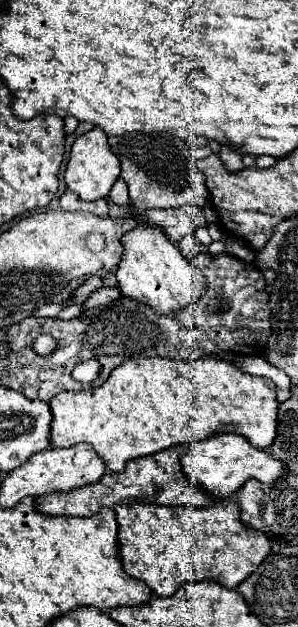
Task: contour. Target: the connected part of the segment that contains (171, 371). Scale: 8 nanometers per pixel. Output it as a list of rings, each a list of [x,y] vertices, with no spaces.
[[[215,355],[203,357],[199,361],[169,361],[169,359],[159,359],[159,357],[155,357],[155,359],[131,359],[131,361],[125,361],[123,365],[119,365],[101,387],[97,387],[93,391],[77,391],[77,393],[65,391],[65,393],[59,393],[57,397],[53,397],[49,401],[49,407],[51,407],[51,413],[53,413],[53,421],[51,421],[51,449],[61,449],[61,447],[75,445],[75,443],[89,443],[91,447],[95,447],[97,455],[103,459],[103,463],[107,465],[107,469],[111,473],[121,473],[121,469],[125,469],[125,463],[131,461],[131,459],[147,457],[147,455],[159,453],[163,449],[175,447],[175,445],[191,445],[191,443],[203,441],[207,437],[213,437],[217,433],[237,433],[237,435],[243,435],[255,449],[267,451],[271,447],[273,435],[277,431],[275,383],[265,379],[265,377],[253,377],[249,373],[243,373],[243,371],[239,371],[239,367],[233,361],[221,361]]]

